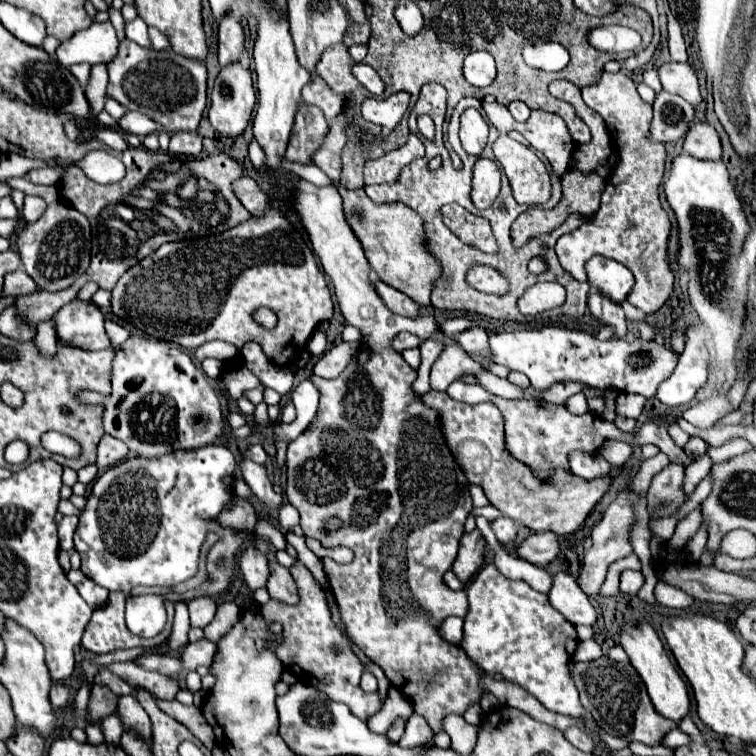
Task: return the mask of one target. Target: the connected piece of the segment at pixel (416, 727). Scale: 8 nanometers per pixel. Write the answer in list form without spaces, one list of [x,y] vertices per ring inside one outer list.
[[[411,715],[407,719],[407,727],[405,727],[403,737],[399,739],[399,745],[401,747],[417,747],[417,745],[429,741],[431,737],[433,737],[433,733],[431,733],[429,725],[425,723],[425,719],[419,715]]]

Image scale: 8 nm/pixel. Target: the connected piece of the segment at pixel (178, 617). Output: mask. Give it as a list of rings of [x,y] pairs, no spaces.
[[[175,603],[175,621],[172,624],[170,637],[165,641],[169,644],[187,644],[190,629],[190,618],[187,603]]]

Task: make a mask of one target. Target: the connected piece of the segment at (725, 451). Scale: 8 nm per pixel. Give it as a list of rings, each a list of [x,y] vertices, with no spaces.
[[[733,439],[733,441],[725,443],[725,445],[723,445],[723,447],[719,447],[719,449],[709,449],[709,455],[711,455],[711,459],[727,461],[727,459],[731,459],[733,455],[737,457],[737,455],[741,455],[741,453],[749,451],[749,449],[751,449],[751,447],[749,447],[749,443],[747,443],[747,441],[743,441],[743,439]]]

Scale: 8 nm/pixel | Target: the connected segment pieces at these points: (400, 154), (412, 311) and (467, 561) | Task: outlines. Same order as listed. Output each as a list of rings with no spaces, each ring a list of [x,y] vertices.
[[[411,135],[409,141],[395,149],[385,153],[379,159],[369,159],[365,161],[365,187],[373,183],[397,183],[401,169],[413,161],[413,157],[423,157],[425,149],[419,137]]]
[[[373,277],[373,285],[375,285],[379,297],[385,301],[385,305],[387,305],[391,311],[395,311],[395,313],[399,313],[399,315],[403,315],[403,317],[411,317],[411,319],[417,319],[417,317],[419,317],[419,307],[417,307],[417,303],[411,301],[407,295],[403,295],[401,291],[385,285],[383,281],[379,281],[379,279],[375,279],[375,277]]]
[[[477,529],[473,533],[461,537],[459,553],[457,553],[457,559],[455,559],[453,567],[451,567],[451,571],[463,583],[467,583],[477,573],[477,569],[481,567],[481,563],[483,563],[483,549],[485,549],[485,539],[481,537],[481,533]]]

